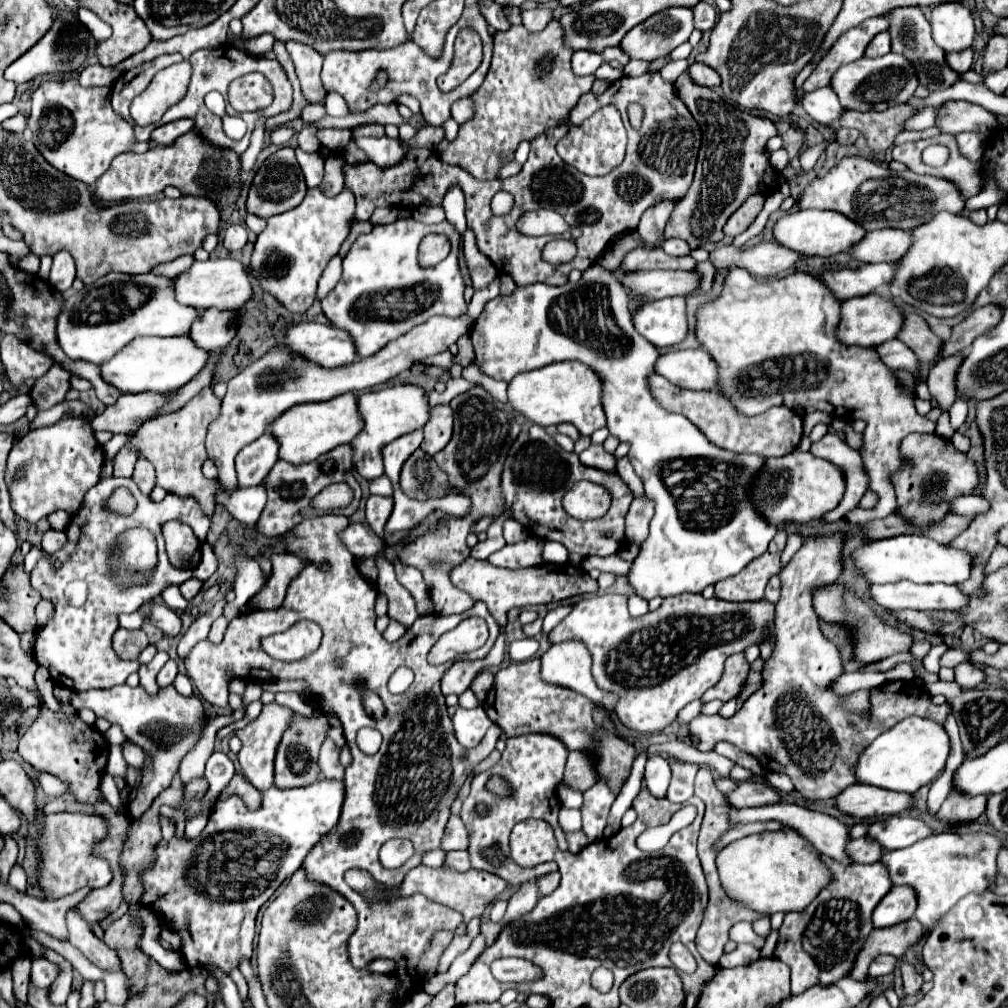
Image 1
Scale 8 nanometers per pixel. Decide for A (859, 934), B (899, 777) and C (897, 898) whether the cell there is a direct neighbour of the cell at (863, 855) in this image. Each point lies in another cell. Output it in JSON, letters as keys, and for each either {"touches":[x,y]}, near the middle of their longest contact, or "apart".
{"A":{"touches":[867,863]},"B":"apart","C":"apart"}

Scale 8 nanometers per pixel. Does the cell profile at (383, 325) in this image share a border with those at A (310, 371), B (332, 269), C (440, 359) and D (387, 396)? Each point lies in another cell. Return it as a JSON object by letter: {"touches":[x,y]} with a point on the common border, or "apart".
{"A":{"touches":[410,330]},"B":{"touches":[337,282]},"C":"apart","D":"apart"}

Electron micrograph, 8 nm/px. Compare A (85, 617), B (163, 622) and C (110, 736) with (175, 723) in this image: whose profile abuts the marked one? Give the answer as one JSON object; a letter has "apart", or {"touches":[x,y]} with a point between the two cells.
{"A":{"touches":[99,688]},"B":"apart","C":{"touches":[121,729]}}

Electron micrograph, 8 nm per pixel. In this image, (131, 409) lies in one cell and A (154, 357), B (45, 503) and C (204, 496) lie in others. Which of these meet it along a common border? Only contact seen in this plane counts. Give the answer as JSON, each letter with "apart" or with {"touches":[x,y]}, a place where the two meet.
{"A":{"touches":[145,391]},"B":{"touches":[90,426]},"C":{"touches":[145,421]}}

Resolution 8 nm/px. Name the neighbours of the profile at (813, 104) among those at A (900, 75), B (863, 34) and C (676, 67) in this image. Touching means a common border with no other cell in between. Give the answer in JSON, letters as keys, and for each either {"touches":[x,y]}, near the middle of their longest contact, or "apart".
{"A":{"touches":[838,97]},"B":{"touches":[816,89]},"C":"apart"}

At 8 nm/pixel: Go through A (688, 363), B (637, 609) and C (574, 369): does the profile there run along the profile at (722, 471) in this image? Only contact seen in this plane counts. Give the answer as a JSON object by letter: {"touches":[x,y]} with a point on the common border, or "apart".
{"A":{"touches":[655,362]},"B":{"touches":[641,597]},"C":{"touches":[580,362]}}

